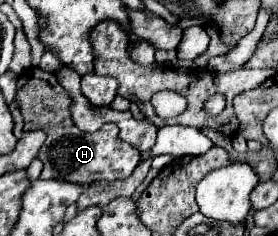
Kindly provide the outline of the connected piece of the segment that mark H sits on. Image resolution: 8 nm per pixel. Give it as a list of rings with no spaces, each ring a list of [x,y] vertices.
[[[27,69],[17,79],[17,103],[23,115],[23,131],[43,131],[47,135],[45,143],[39,149],[39,159],[43,163],[43,171],[39,179],[59,179],[71,181],[77,185],[89,185],[93,181],[115,181],[125,179],[133,173],[133,169],[141,161],[141,153],[137,149],[125,145],[119,139],[119,129],[115,123],[105,123],[97,133],[83,133],[75,127],[69,115],[71,99],[67,91],[59,85],[55,73],[47,73],[41,69]]]

